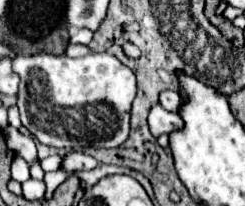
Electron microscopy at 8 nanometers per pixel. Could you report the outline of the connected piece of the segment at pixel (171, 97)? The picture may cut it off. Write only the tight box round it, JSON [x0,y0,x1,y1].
[159,90,185,112]

